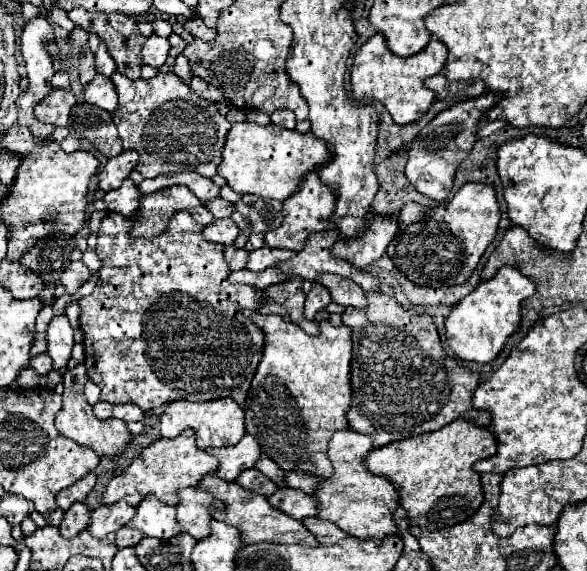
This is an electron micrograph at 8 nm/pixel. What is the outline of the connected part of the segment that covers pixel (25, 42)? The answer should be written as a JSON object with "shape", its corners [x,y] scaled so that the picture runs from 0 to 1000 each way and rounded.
{"shape":[[[65,30],[65,33],[55,33],[55,37],[44,40],[44,47],[41,47],[41,54],[37,54],[37,75],[34,75],[37,96],[41,96],[41,110],[44,110],[44,131],[48,131],[51,149],[37,159],[37,170],[31,170],[31,177],[27,177],[27,187],[31,187],[31,219],[44,219],[44,222],[55,229],[58,243],[65,243],[65,247],[72,247],[78,236],[85,236],[85,222],[72,219],[72,215],[68,215],[68,226],[58,222],[58,219],[61,219],[61,208],[58,208],[58,198],[55,198],[55,194],[58,194],[58,187],[68,180],[68,173],[75,173],[75,166],[82,166],[82,163],[89,159],[89,149],[85,149],[85,138],[89,138],[89,131],[92,131],[89,100],[75,89],[75,79],[78,79],[82,72],[89,72],[89,68],[92,68],[89,44],[82,40],[82,33]]]}

